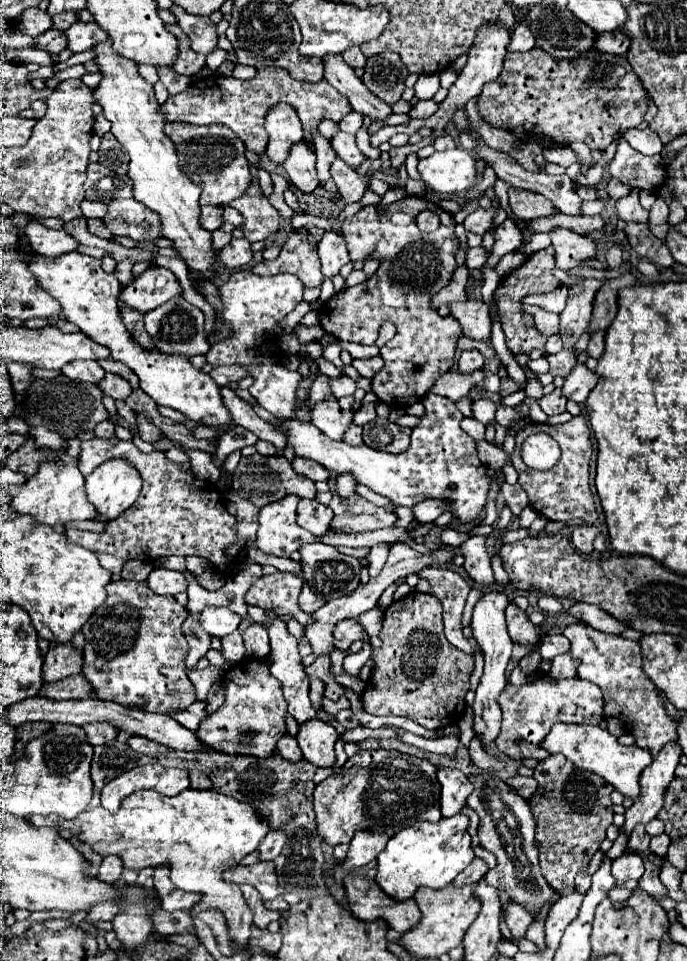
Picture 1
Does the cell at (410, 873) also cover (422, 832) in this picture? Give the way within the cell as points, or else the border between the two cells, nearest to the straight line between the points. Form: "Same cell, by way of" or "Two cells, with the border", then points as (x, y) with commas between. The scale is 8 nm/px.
Same cell, by way of (416, 853)

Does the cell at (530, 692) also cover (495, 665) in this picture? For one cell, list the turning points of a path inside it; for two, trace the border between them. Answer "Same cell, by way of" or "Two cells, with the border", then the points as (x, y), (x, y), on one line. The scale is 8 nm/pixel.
Two cells, with the border (496, 742), (502, 725), (502, 711), (497, 703), (497, 699), (508, 683)

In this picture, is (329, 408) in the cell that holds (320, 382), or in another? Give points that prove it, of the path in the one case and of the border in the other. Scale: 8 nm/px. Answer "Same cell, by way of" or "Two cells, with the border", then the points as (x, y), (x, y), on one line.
Two cells, with the border (310, 409), (315, 403), (321, 402), (322, 398), (331, 396), (332, 394)

